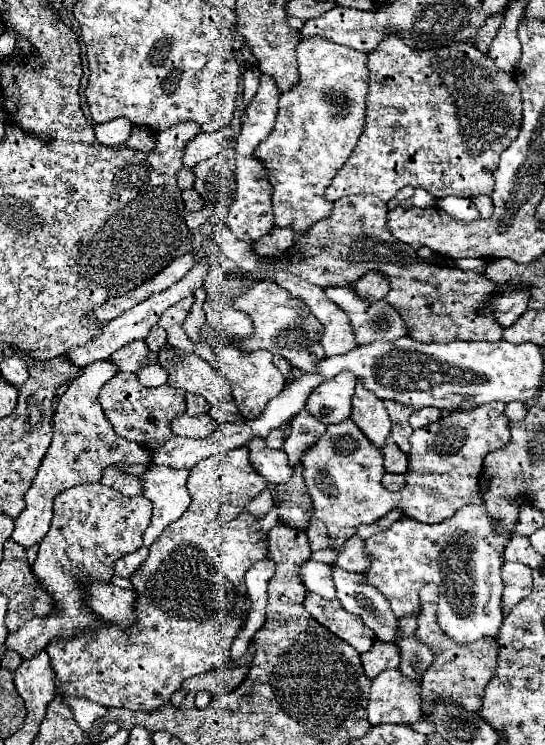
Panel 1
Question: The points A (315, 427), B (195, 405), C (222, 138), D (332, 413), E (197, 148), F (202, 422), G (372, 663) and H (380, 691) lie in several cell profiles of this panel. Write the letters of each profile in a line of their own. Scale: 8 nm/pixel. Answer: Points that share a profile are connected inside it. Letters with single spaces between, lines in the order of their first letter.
A
B
C E
D
F
G
H

